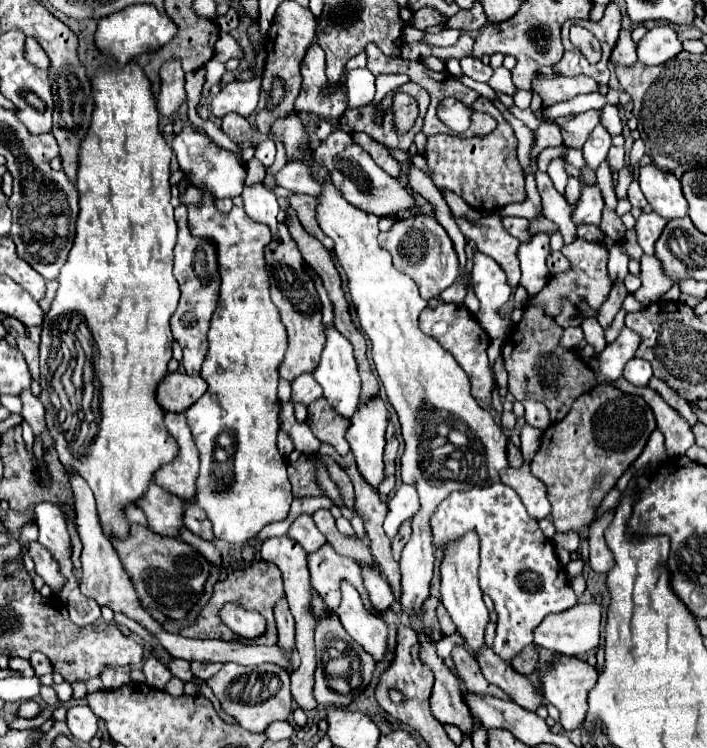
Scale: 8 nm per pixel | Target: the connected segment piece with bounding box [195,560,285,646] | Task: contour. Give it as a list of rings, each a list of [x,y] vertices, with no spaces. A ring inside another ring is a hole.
[[[257,560],[253,562],[251,566],[247,568],[241,568],[241,570],[233,570],[231,574],[227,574],[225,580],[219,580],[215,584],[215,590],[213,590],[213,596],[211,600],[207,602],[207,606],[203,608],[201,616],[197,618],[195,626],[203,628],[203,630],[213,630],[213,632],[219,632],[219,606],[227,604],[227,602],[235,602],[235,604],[241,604],[241,606],[249,606],[257,612],[261,612],[269,624],[265,636],[259,636],[255,638],[253,642],[255,644],[277,644],[277,628],[275,628],[275,618],[273,618],[273,606],[285,596],[283,592],[283,578],[281,578],[281,570],[275,566],[275,564],[269,564],[265,560]]]

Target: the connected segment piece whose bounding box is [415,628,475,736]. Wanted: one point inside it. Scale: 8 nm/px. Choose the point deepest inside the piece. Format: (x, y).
(447, 704)

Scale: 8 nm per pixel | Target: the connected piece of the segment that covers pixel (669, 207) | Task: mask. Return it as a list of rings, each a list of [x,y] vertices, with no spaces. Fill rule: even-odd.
[[[645,164],[639,168],[639,186],[651,208],[665,220],[687,214],[687,200],[681,192],[681,184],[671,172],[663,172],[653,164]]]

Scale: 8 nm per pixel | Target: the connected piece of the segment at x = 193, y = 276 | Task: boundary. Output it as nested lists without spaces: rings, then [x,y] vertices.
[[[181,204],[175,208],[175,220],[179,224],[179,238],[175,244],[175,264],[173,264],[173,276],[179,282],[181,288],[181,300],[171,316],[171,330],[173,338],[179,342],[183,350],[183,366],[187,374],[199,374],[201,364],[205,360],[207,352],[207,330],[209,320],[213,314],[213,308],[219,300],[219,272],[217,272],[217,260],[215,260],[215,248],[207,240],[197,240],[189,234],[187,228],[187,210]]]

